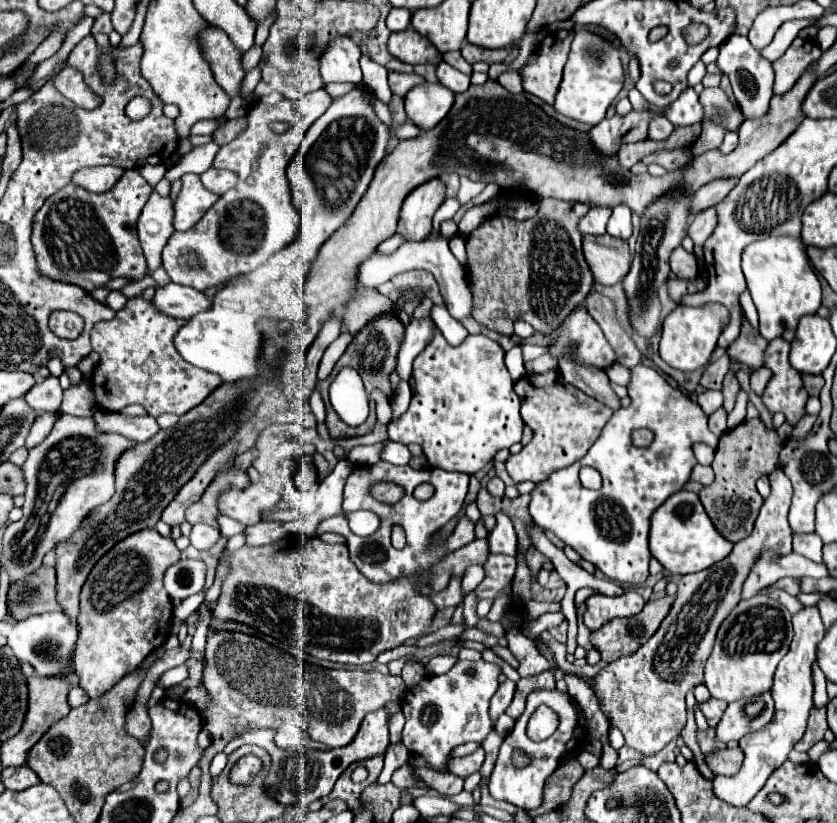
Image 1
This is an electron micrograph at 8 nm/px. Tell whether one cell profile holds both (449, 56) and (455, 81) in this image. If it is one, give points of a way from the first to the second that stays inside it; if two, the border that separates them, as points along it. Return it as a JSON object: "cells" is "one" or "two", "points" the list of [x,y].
{"cells":"two","points":[[443,60],[446,63],[448,63],[448,65],[451,65],[452,67],[458,69],[458,71],[471,75]]}

